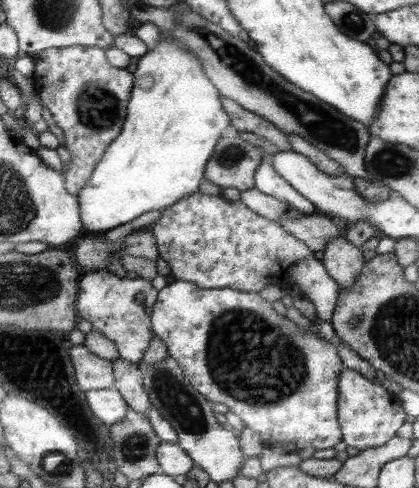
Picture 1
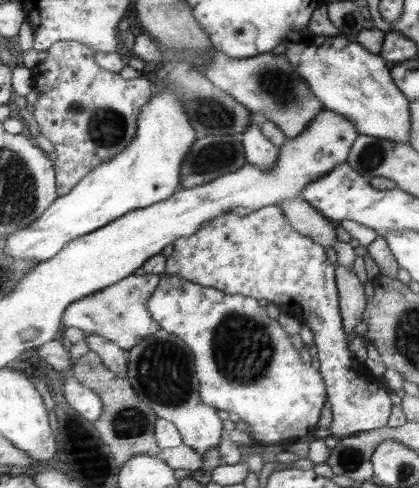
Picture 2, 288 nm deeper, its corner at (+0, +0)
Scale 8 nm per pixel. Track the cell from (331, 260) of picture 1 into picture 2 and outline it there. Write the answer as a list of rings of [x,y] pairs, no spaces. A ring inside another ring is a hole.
[[[337,266],[337,292],[339,292],[339,310],[341,310],[341,320],[345,324],[345,336],[351,336],[353,326],[359,326],[361,312],[365,308],[365,294],[359,284],[359,276],[351,272],[349,268]]]

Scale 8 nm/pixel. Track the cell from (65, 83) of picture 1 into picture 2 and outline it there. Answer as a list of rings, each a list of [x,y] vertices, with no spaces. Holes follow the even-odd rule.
[[[57,42],[43,62],[35,68],[35,90],[39,92],[39,104],[35,106],[35,118],[43,136],[47,136],[57,148],[57,186],[61,198],[71,194],[73,188],[97,166],[115,158],[137,136],[137,116],[141,108],[151,100],[153,84],[145,78],[123,80],[119,74],[101,68],[95,60],[95,50],[81,42]]]

